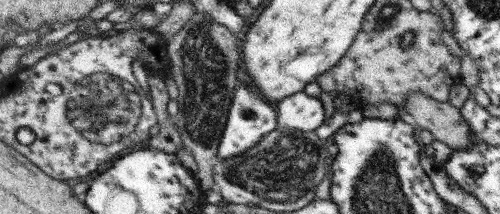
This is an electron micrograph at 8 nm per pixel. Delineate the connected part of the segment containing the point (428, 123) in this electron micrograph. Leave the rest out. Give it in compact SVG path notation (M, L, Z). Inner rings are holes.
M409 93L403 108L415 119L416 125L430 131L434 139L453 149L471 149L473 134L463 120L461 110L449 102L435 101L423 93Z

